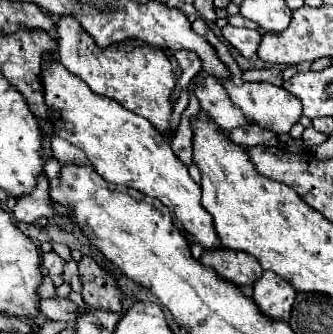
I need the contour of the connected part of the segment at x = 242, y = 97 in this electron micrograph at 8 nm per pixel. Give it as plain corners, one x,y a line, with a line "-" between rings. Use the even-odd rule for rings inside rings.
196,18
196,20
192,22
192,28
194,28
196,34
204,36
204,38
216,48
216,54
220,56
220,60
230,68
232,78
230,78
230,80
220,80
220,82
222,82
224,88
228,90
230,100
244,112
244,116
246,116
250,122
256,122
258,126
262,126
262,128
266,128
266,130
272,130
272,132
276,132
276,134
284,134
284,132
288,132
288,130
300,120
300,116
302,116
302,104
300,104
300,100
298,100
294,94
290,94
290,92
286,92
284,88
274,86
274,84
244,82
244,80
240,78
240,68
238,68
236,60
230,56
226,44
208,28
208,24
204,22
204,18

